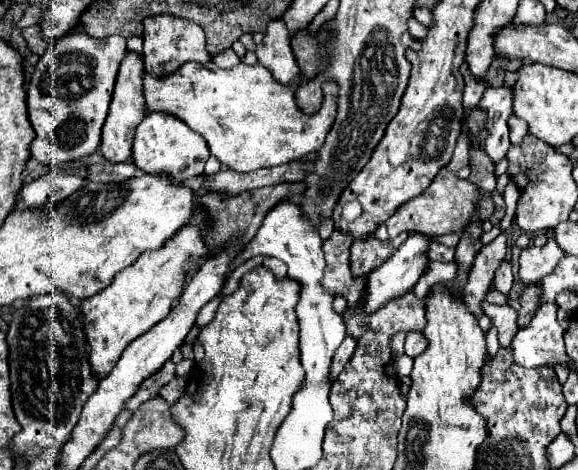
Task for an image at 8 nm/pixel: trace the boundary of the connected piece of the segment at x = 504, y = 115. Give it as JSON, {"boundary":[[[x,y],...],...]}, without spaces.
{"boundary":[[[485,88],[479,108],[487,112],[487,136],[483,138],[483,152],[497,164],[509,150],[509,128],[507,118],[513,114],[513,88]]]}

